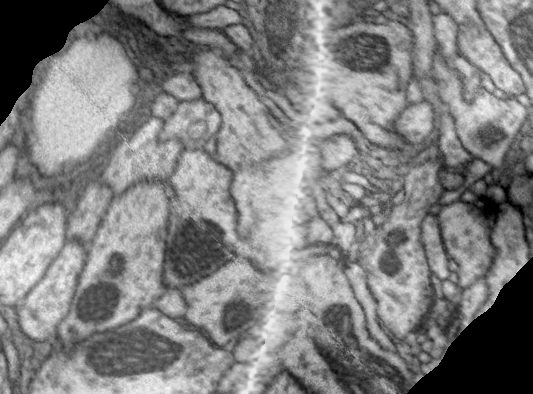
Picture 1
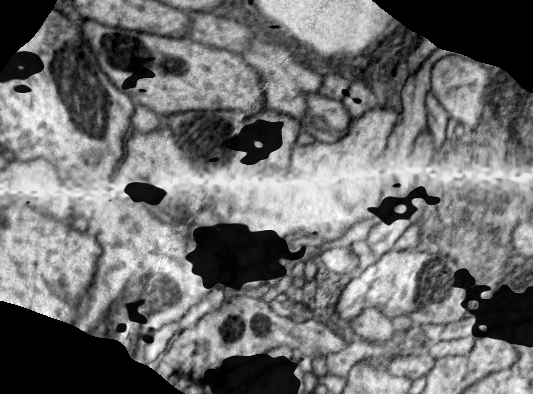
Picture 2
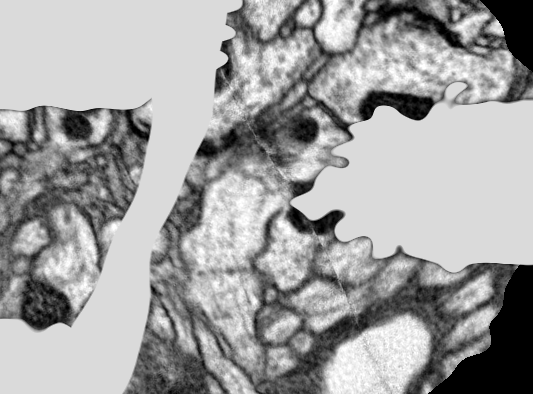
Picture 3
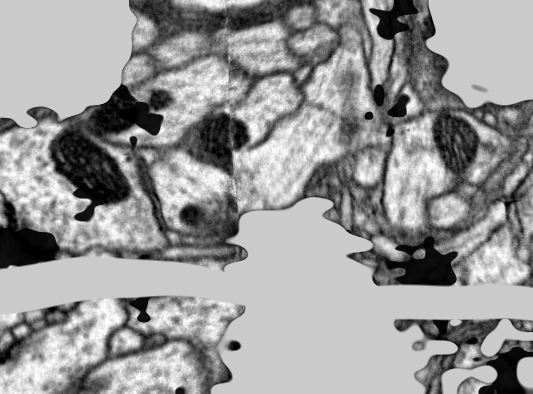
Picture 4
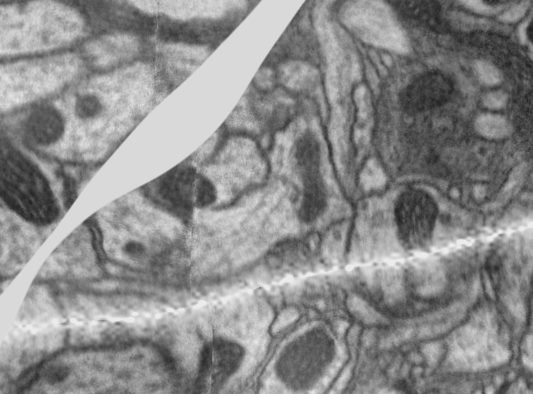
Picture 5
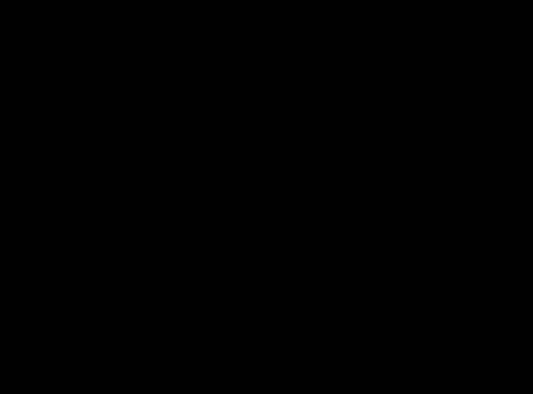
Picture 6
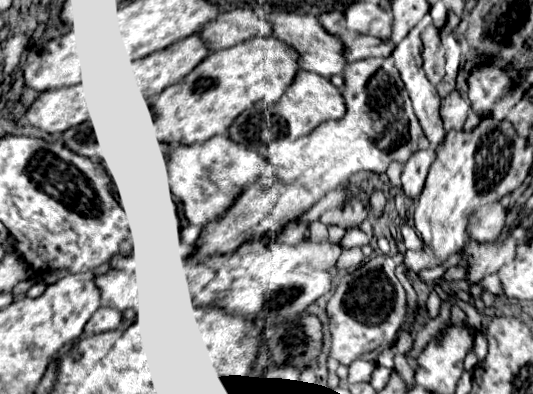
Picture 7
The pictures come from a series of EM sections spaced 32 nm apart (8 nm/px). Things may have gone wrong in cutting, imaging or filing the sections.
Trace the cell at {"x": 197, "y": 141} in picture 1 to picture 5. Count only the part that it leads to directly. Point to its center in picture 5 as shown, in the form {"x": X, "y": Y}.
{"x": 281, "y": 106}

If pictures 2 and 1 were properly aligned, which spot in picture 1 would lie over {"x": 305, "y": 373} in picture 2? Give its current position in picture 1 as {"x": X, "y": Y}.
{"x": 459, "y": 199}

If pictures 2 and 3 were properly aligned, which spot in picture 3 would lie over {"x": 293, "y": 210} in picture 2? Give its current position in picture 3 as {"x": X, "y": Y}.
{"x": 220, "y": 226}

